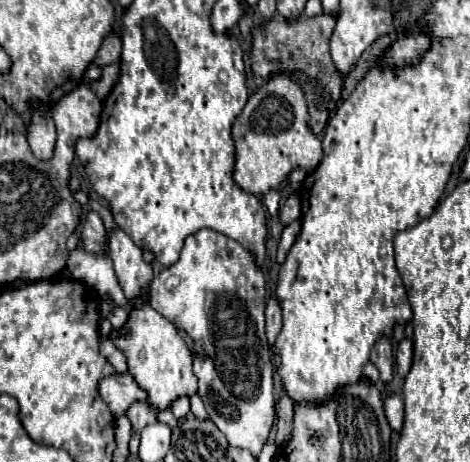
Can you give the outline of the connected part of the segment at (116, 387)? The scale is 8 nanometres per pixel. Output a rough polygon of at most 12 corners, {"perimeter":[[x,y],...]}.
{"perimeter":[[129,373],[99,381],[99,395],[115,417],[147,393]]}

